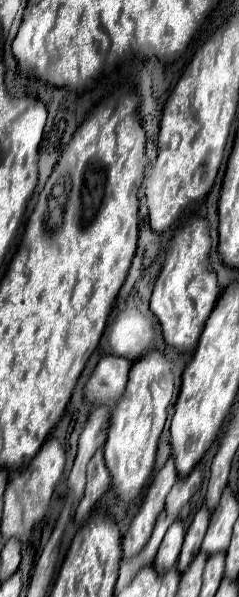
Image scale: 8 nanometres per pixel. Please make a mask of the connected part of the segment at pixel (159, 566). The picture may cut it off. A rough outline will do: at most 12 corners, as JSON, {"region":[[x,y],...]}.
{"region":[[174,521],[164,535],[154,569],[164,575],[180,555],[184,527]]}

